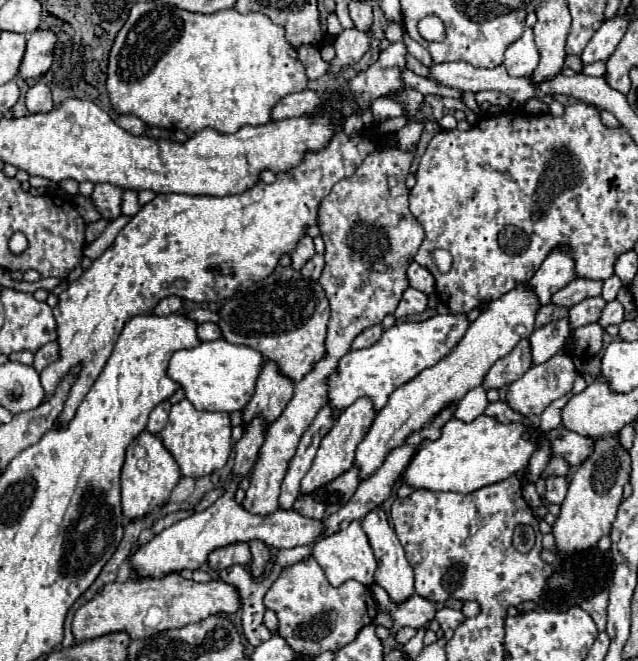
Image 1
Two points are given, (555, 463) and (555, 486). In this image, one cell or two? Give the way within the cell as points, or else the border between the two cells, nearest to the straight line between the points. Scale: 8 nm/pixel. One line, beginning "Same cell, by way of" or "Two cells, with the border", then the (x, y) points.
Two cells, with the border (545, 480), (549, 479), (550, 477), (564, 476)

